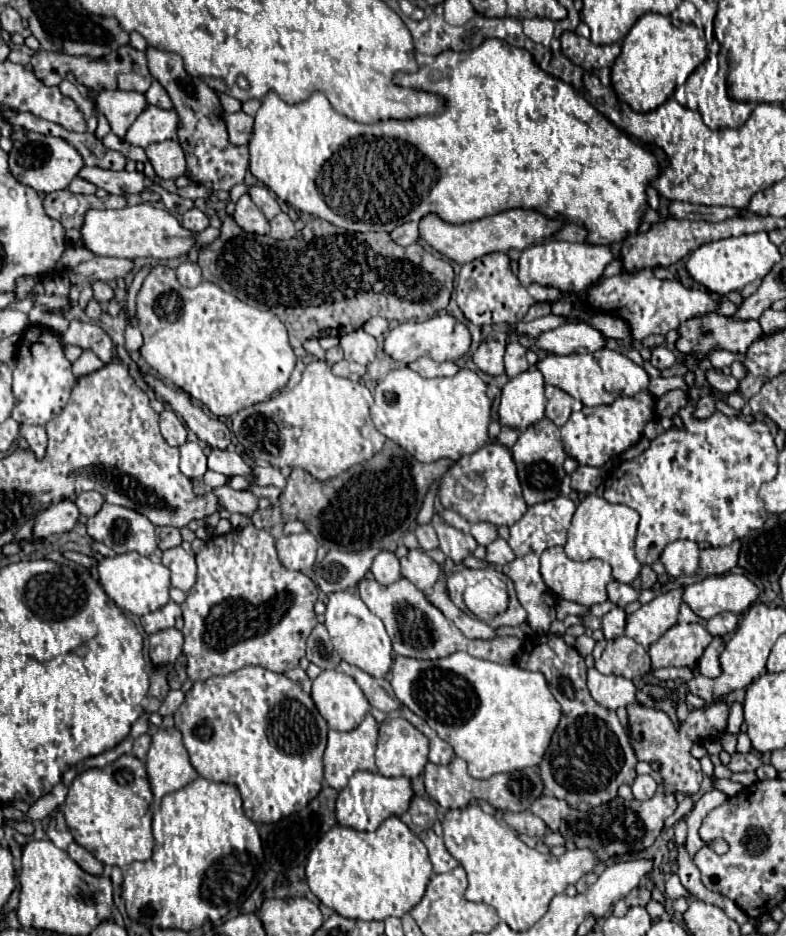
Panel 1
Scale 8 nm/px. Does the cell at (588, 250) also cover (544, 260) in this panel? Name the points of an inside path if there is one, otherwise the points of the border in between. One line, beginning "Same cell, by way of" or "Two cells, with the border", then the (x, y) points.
Same cell, by way of (569, 274), (546, 262)

